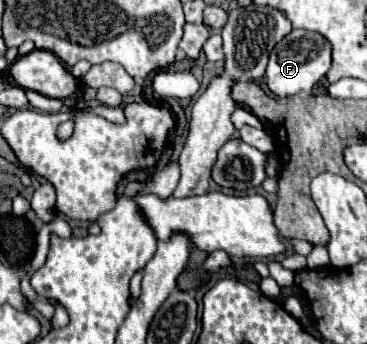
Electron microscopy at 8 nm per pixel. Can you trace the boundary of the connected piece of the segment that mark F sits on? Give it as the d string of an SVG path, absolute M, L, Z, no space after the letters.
M293 29L271 51L269 65L265 69L265 81L267 87L277 97L289 97L303 91L309 93L319 83L319 79L325 77L329 69L331 69L331 43L321 33L307 31L307 29Z

